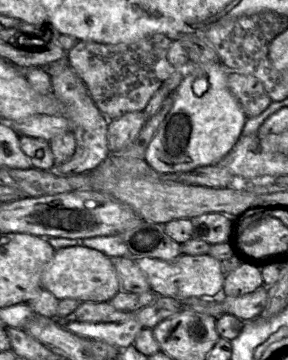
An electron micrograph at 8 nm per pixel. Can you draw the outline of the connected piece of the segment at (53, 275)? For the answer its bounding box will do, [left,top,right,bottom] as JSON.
[41,246,121,302]

